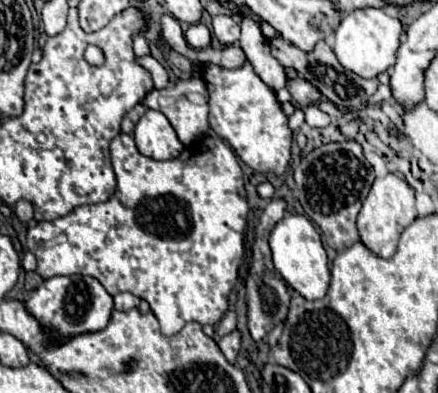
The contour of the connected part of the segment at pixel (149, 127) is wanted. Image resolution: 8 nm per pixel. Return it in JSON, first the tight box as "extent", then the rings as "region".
{"extent":[134,109,184,159],"region":[[[154,109],[146,111],[136,123],[134,141],[138,151],[152,159],[172,159],[184,149],[166,115]]]}

